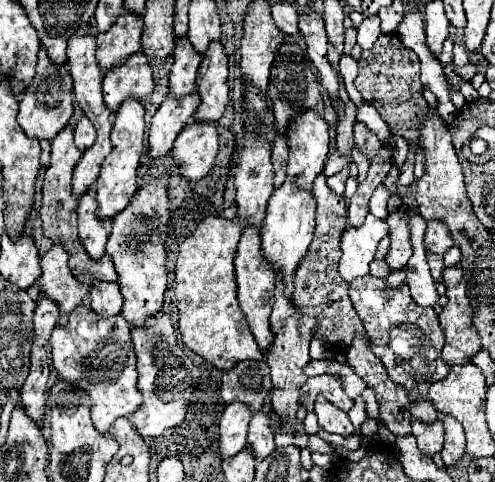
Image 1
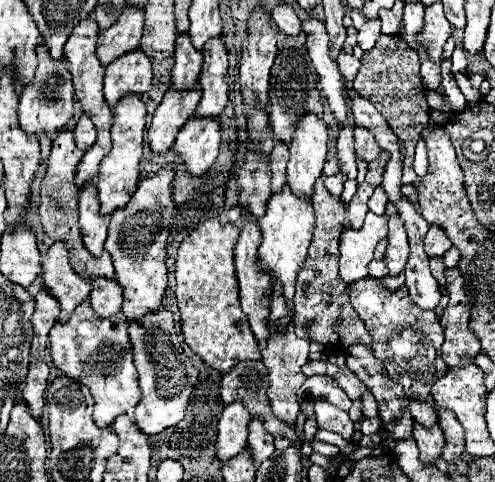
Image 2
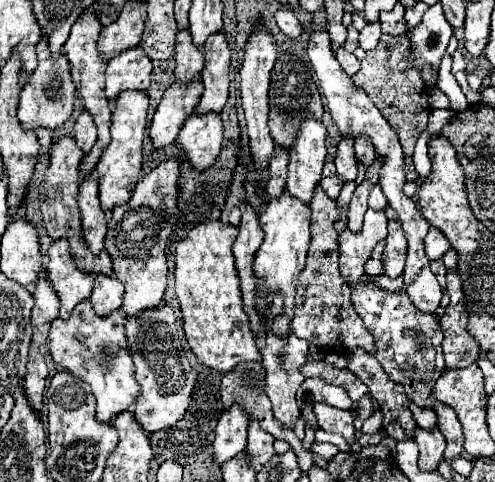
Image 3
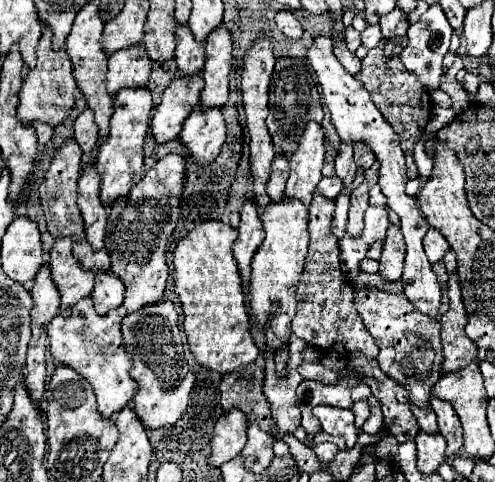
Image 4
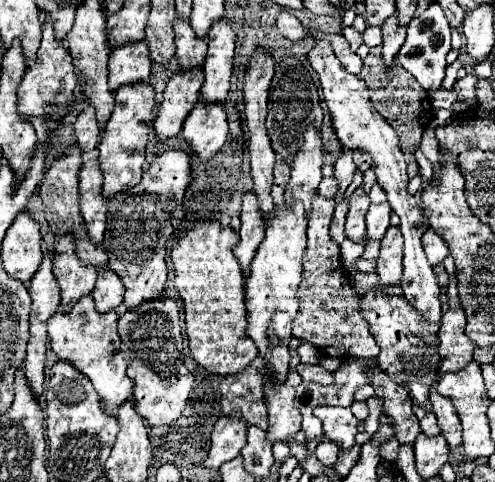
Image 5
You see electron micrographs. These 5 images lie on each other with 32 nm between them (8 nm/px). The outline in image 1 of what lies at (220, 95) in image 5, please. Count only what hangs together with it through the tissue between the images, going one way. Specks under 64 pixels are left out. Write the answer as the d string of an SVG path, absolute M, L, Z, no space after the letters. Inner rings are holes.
M214 42L198 70L198 94L200 106L194 114L194 122L218 122L230 100L228 92L228 56L220 42Z

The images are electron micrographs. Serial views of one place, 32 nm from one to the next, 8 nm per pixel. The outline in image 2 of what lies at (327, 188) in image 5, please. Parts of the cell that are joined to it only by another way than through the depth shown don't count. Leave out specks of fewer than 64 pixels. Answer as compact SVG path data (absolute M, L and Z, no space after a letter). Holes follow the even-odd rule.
M336 174L336 176L330 176L330 178L324 178L326 182L326 188L334 194L334 196L340 196L342 190L344 190L344 182L346 182L346 174Z

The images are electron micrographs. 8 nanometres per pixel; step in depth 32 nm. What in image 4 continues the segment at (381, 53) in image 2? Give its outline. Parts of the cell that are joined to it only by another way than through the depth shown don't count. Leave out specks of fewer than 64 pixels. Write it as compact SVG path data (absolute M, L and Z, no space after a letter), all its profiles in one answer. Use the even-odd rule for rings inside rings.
M406 36L400 40L400 44L396 46L396 54L392 54L390 58L384 58L384 44L378 44L376 48L368 50L366 58L362 60L362 70L356 74L358 82L364 82L366 90L370 93L378 92L378 110L382 112L382 116L388 122L394 122L394 130L400 136L402 142L402 150L406 154L406 174L408 178L418 178L418 170L412 158L412 150L414 150L414 142L420 140L422 136L422 128L428 124L432 106L430 106L430 92L422 86L422 82L418 80L418 76L414 76L412 72L408 72L400 60L402 48L408 44Z

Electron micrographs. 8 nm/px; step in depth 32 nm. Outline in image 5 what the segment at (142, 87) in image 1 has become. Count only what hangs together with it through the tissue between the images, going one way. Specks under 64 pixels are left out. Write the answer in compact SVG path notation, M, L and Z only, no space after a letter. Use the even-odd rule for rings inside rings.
M132 42L110 52L108 88L116 92L124 84L146 82L150 76L150 56L144 42Z

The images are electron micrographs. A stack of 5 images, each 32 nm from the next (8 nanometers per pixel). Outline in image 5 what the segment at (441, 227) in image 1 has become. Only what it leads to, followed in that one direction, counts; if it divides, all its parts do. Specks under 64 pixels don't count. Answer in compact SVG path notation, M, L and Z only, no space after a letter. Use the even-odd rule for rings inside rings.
M432 228L426 230L422 244L424 244L424 252L426 252L426 256L428 256L428 262L430 262L432 266L434 266L434 264L440 264L440 262L446 258L446 254L448 254L448 244L446 244Z

